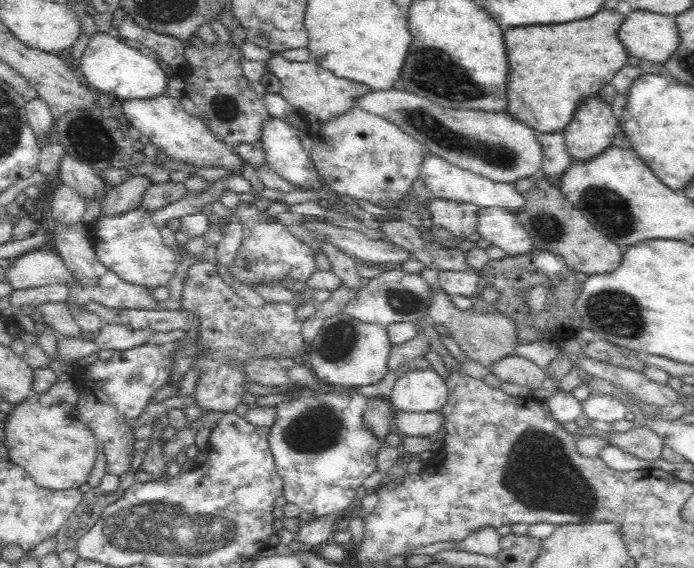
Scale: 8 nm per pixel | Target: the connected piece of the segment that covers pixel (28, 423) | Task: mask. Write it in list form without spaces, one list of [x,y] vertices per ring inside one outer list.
[[[72,371],[64,372],[42,394],[32,393],[5,416],[2,443],[8,451],[8,461],[21,466],[42,488],[78,488],[87,482],[96,460],[93,430],[72,413],[79,401],[79,391],[72,378]]]

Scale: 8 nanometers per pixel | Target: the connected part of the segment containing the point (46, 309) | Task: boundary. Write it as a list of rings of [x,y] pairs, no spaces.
[[[65,301],[36,305],[35,312],[44,316],[44,323],[50,325],[54,332],[79,339],[94,336],[82,330],[82,327],[73,320]]]

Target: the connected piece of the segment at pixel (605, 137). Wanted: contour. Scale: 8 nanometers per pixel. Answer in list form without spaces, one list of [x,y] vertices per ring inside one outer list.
[[[591,95],[581,101],[572,115],[572,120],[569,120],[563,130],[565,146],[571,158],[576,158],[576,161],[588,161],[592,156],[598,156],[604,148],[612,145],[612,140],[615,137],[614,133],[618,130],[618,113],[612,105],[601,100],[599,95]]]

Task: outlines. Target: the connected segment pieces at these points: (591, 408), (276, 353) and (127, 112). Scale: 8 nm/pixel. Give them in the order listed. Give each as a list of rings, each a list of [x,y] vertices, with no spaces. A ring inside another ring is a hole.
[[[592,393],[582,402],[583,414],[592,420],[608,422],[624,419],[629,416],[627,405],[609,394]]]
[[[198,261],[189,268],[189,275],[183,284],[183,297],[181,298],[181,308],[190,310],[190,313],[196,313],[202,322],[200,322],[200,337],[197,338],[200,346],[207,350],[203,355],[195,358],[192,366],[198,366],[202,370],[202,375],[198,380],[195,393],[197,406],[203,411],[219,410],[220,412],[232,412],[238,404],[240,404],[240,396],[244,394],[244,382],[248,382],[248,377],[244,375],[240,362],[248,360],[250,356],[280,358],[296,358],[307,349],[302,339],[301,327],[303,322],[295,316],[297,307],[295,305],[286,304],[285,302],[269,302],[262,309],[250,307],[240,297],[236,295],[228,284],[218,273],[218,263],[216,261]]]
[[[162,94],[152,99],[124,99],[121,100],[121,108],[129,126],[148,136],[158,146],[159,152],[168,154],[173,161],[200,167],[222,166],[230,170],[240,169],[244,162],[236,153],[236,148],[228,147],[216,138],[201,116],[188,114],[178,98]]]

